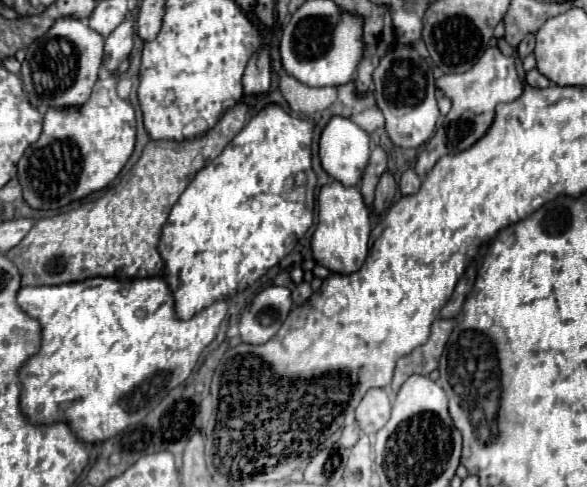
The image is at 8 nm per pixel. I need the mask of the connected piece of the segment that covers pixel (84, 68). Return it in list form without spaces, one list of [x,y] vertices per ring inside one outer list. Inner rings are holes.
[[[57,20],[43,38],[35,40],[25,50],[27,56],[21,64],[21,80],[31,106],[35,106],[41,114],[49,108],[67,110],[83,106],[91,96],[93,84],[97,82],[97,74],[103,62],[103,46],[105,38],[91,30],[87,20]]]

